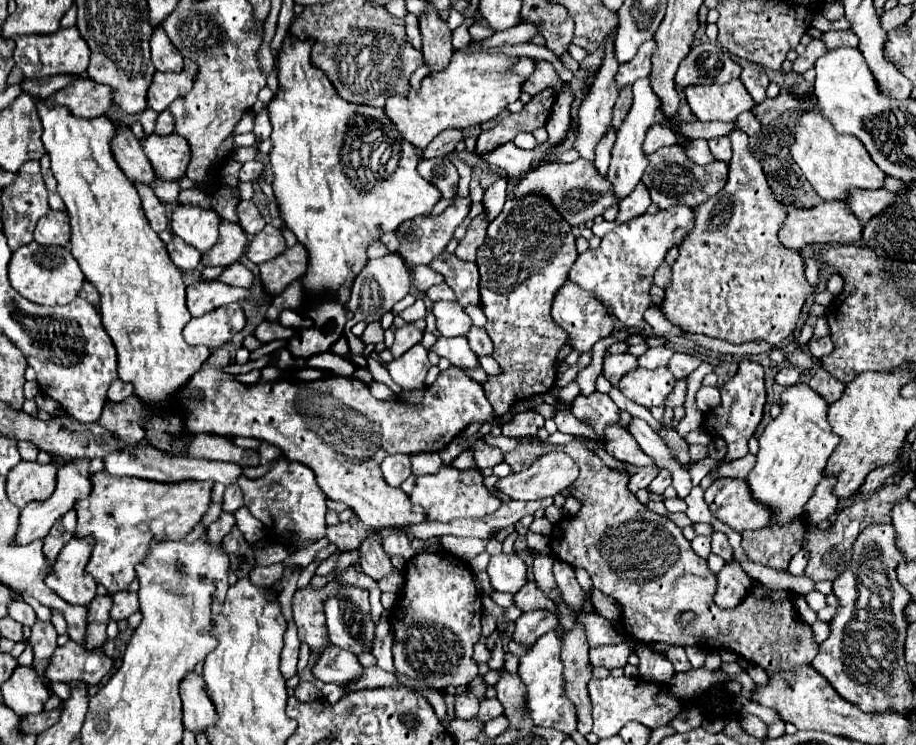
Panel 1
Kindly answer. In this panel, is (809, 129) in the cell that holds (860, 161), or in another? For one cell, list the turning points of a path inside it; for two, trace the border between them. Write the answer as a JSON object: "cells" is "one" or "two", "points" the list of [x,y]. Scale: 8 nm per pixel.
{"cells":"one","points":[[839,165]]}

